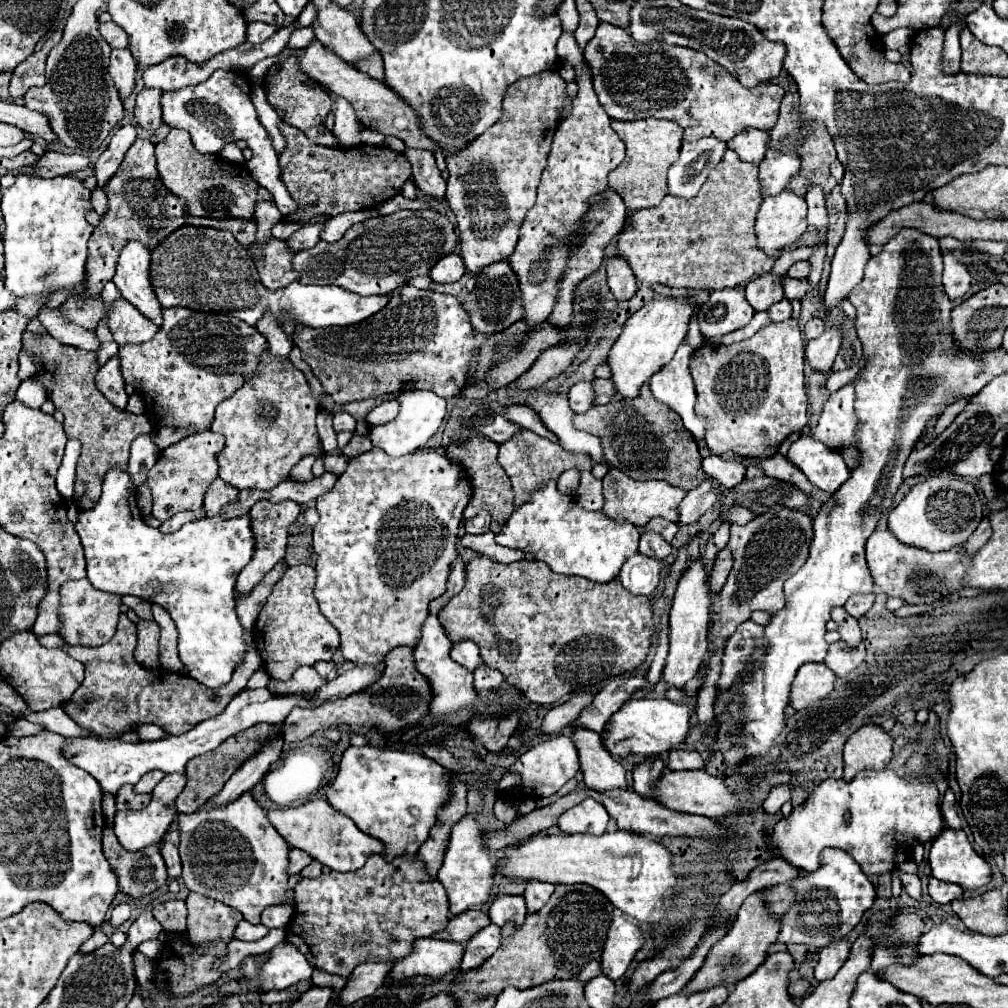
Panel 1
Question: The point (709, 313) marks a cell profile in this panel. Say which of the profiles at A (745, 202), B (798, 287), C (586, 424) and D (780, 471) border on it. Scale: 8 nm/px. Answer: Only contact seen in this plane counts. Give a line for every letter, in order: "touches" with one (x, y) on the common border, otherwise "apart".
A: touches (722, 289)
B: apart
C: apart
D: apart

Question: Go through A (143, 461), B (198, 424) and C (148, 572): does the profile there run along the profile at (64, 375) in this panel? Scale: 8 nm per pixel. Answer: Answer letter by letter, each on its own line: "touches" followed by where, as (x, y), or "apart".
A: touches (130, 446)
B: touches (149, 421)
C: touches (101, 486)

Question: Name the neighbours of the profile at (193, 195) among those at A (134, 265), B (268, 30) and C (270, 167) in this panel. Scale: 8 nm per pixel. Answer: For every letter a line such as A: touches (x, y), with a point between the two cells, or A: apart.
A: apart
B: apart
C: touches (192, 141)

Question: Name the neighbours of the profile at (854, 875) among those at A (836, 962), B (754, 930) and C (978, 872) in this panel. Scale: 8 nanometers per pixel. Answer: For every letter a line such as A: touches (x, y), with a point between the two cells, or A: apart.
A: touches (831, 943)
B: touches (779, 928)
C: apart

